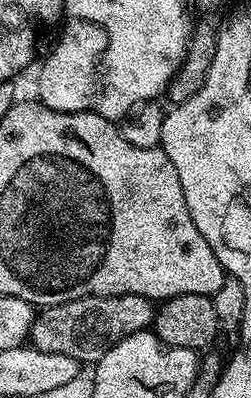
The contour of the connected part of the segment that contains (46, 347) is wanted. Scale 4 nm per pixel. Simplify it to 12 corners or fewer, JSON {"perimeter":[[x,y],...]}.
{"perimeter":[[88,295],[36,316],[32,346],[95,365],[155,303]]}

